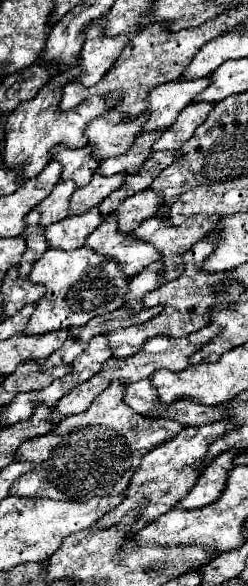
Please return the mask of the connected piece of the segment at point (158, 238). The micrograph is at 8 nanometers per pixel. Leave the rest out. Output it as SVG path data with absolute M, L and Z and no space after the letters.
M217 215L215 217L193 217L179 227L169 227L169 225L163 225L165 219L149 217L137 229L129 231L127 235L151 243L161 253L161 261L163 261L161 283L165 283L181 275L183 271L181 255L189 251L199 239L203 239L205 231L209 231L209 227L213 227L217 219L219 219Z

